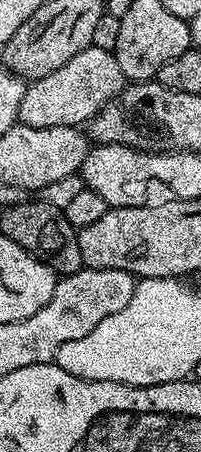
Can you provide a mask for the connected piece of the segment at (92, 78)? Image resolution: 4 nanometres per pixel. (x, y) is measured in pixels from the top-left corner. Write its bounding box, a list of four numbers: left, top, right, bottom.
[18,44,128,127]

